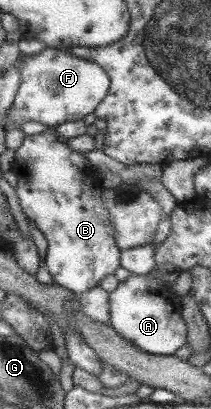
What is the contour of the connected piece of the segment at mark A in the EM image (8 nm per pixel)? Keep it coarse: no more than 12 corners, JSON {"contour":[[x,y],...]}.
{"contour":[[180,269],[128,276],[108,293],[108,324],[139,350],[186,342]]}

